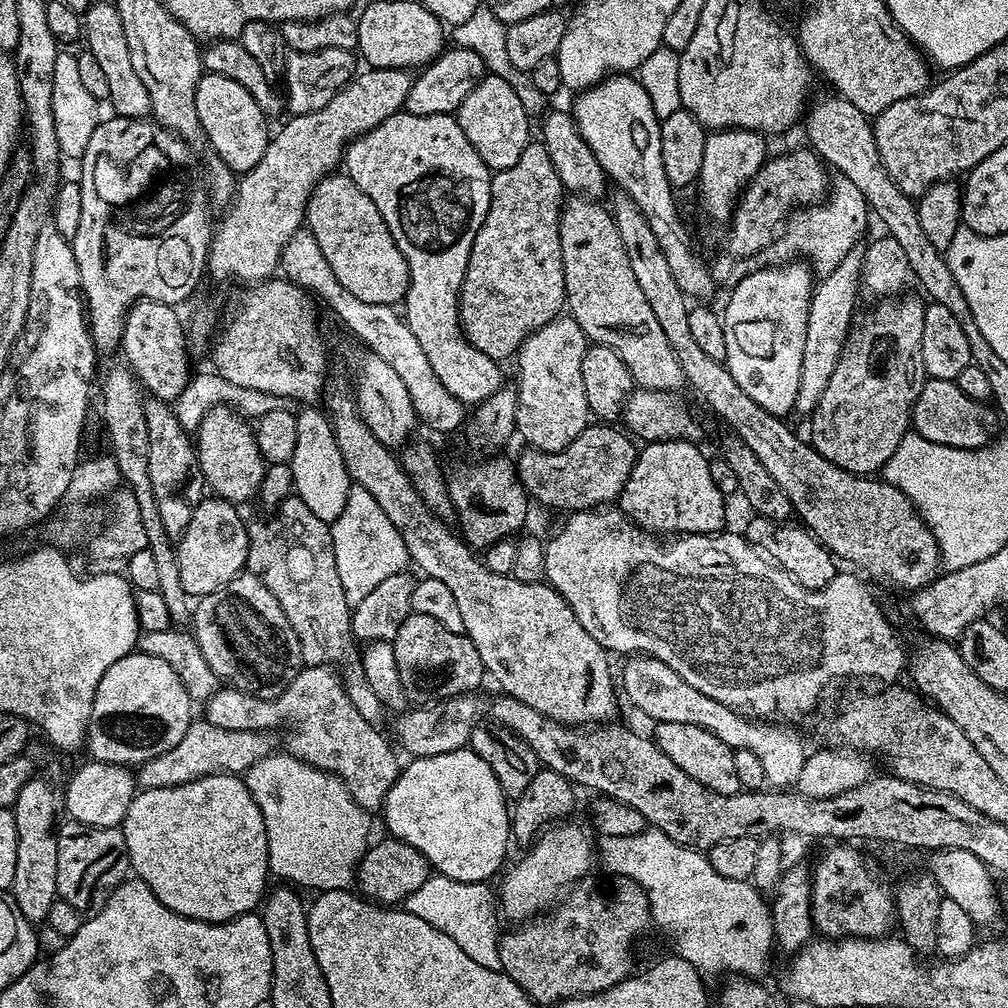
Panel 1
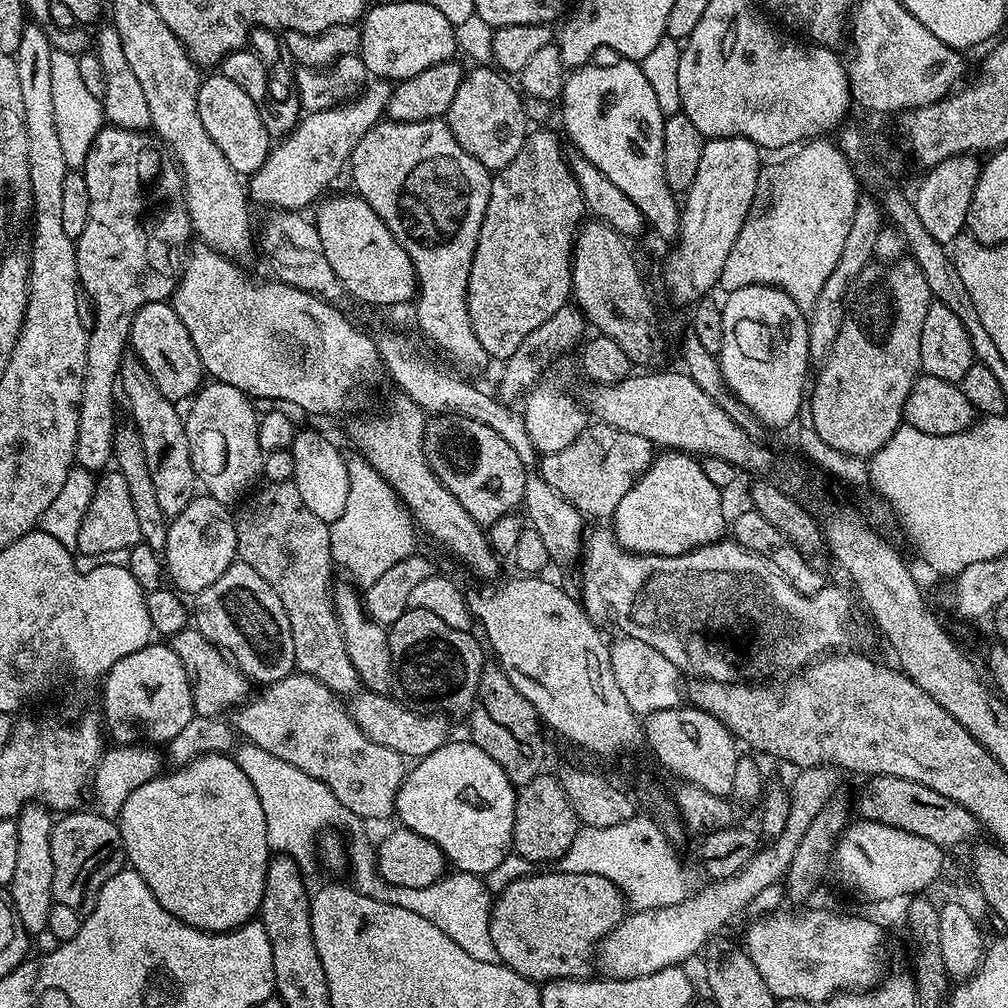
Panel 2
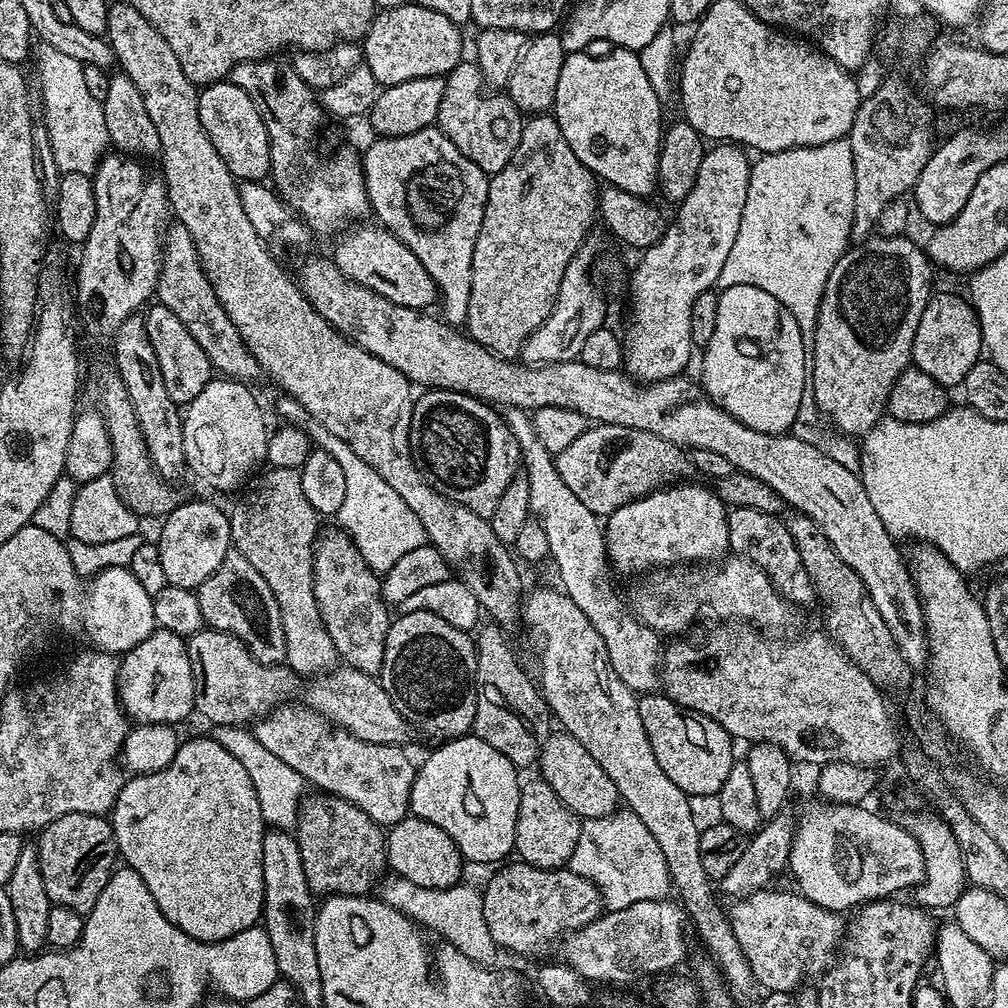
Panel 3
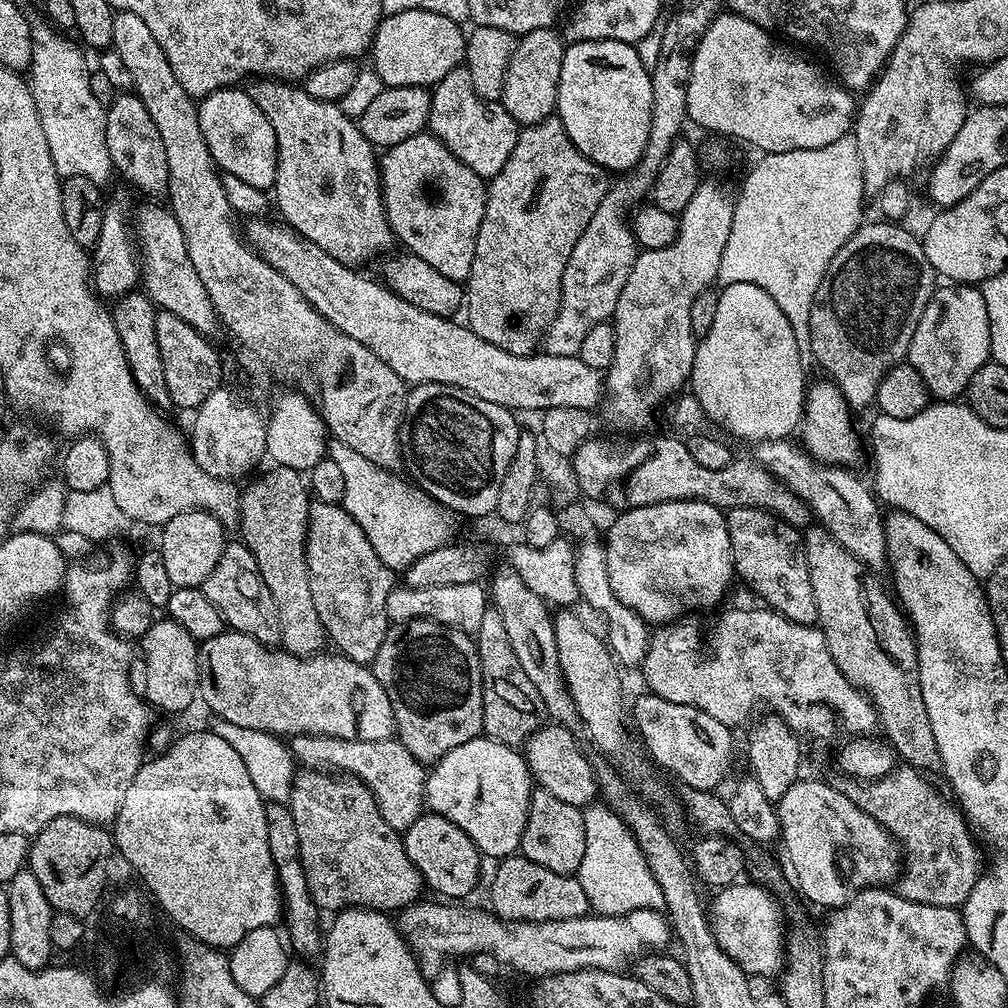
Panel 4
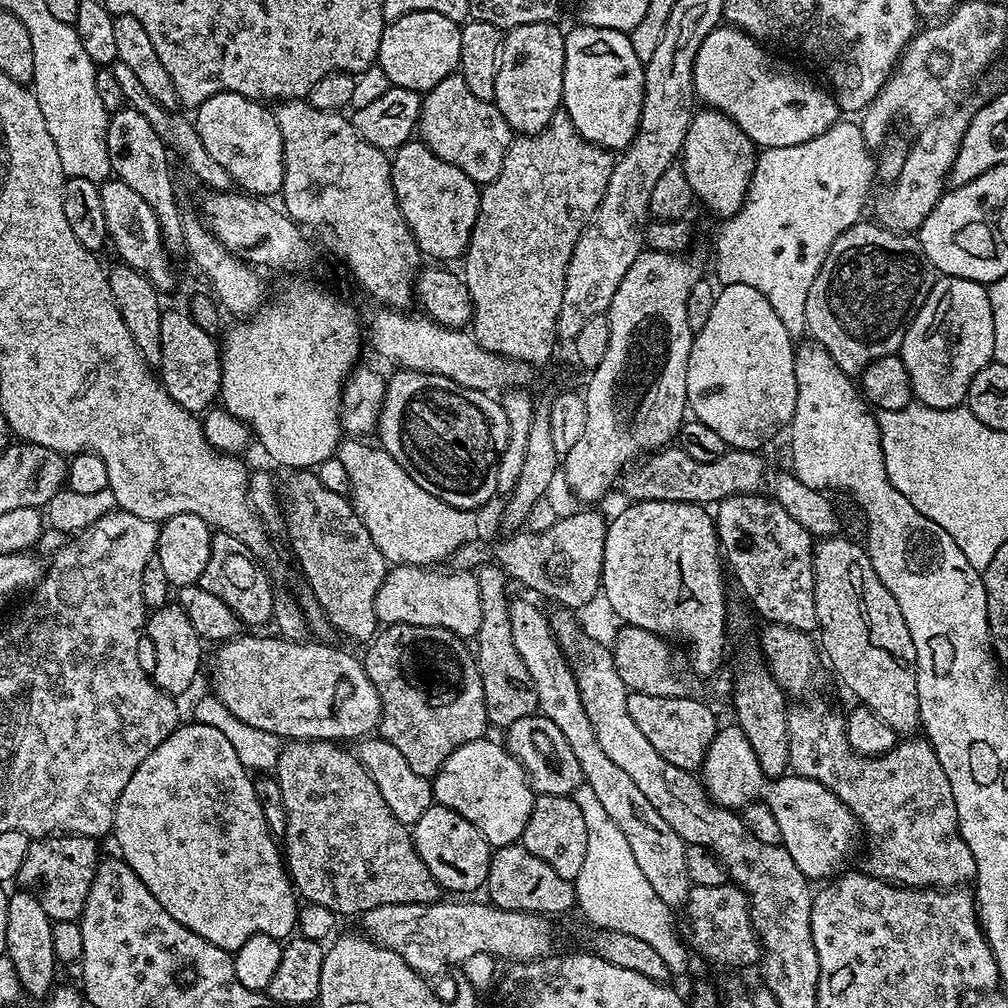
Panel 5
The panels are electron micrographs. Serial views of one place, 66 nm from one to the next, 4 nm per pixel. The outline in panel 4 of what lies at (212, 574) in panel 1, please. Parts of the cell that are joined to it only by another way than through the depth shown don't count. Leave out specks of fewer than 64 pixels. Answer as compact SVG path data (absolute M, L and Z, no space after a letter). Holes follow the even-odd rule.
M190 510L170 518L170 522L163 524L159 532L158 547L173 588L201 587L206 582L210 570L218 566L218 558L222 558L222 550L226 543L226 525L214 518L214 514Z

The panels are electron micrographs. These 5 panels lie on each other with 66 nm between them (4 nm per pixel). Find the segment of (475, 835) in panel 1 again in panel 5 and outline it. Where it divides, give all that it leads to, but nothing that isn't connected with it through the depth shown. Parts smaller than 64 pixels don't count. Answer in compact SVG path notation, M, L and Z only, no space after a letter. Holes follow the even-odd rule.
M491 738L466 742L466 746L458 746L458 750L454 750L454 754L446 758L446 762L432 780L432 795L435 803L462 814L466 822L478 826L482 838L486 838L486 842L491 844L493 849L515 844L523 837L534 799L532 785L528 783L528 775L524 773L520 763L508 753L503 743L496 741L495 744Z

